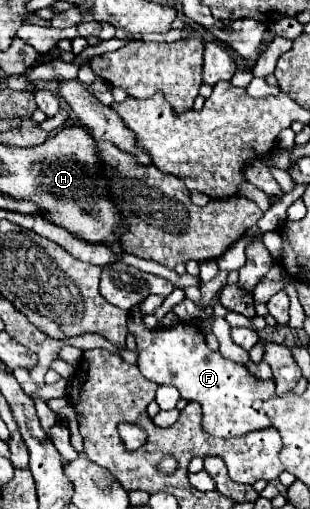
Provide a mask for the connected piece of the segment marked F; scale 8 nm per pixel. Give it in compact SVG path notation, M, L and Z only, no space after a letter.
M131 309L129 331L137 339L139 369L157 383L171 385L179 391L181 399L195 401L203 409L203 429L215 437L241 437L251 431L269 429L271 421L263 411L263 403L275 395L275 383L255 379L245 365L229 361L205 345L205 335L191 323L177 323L173 327L145 329L141 313Z

